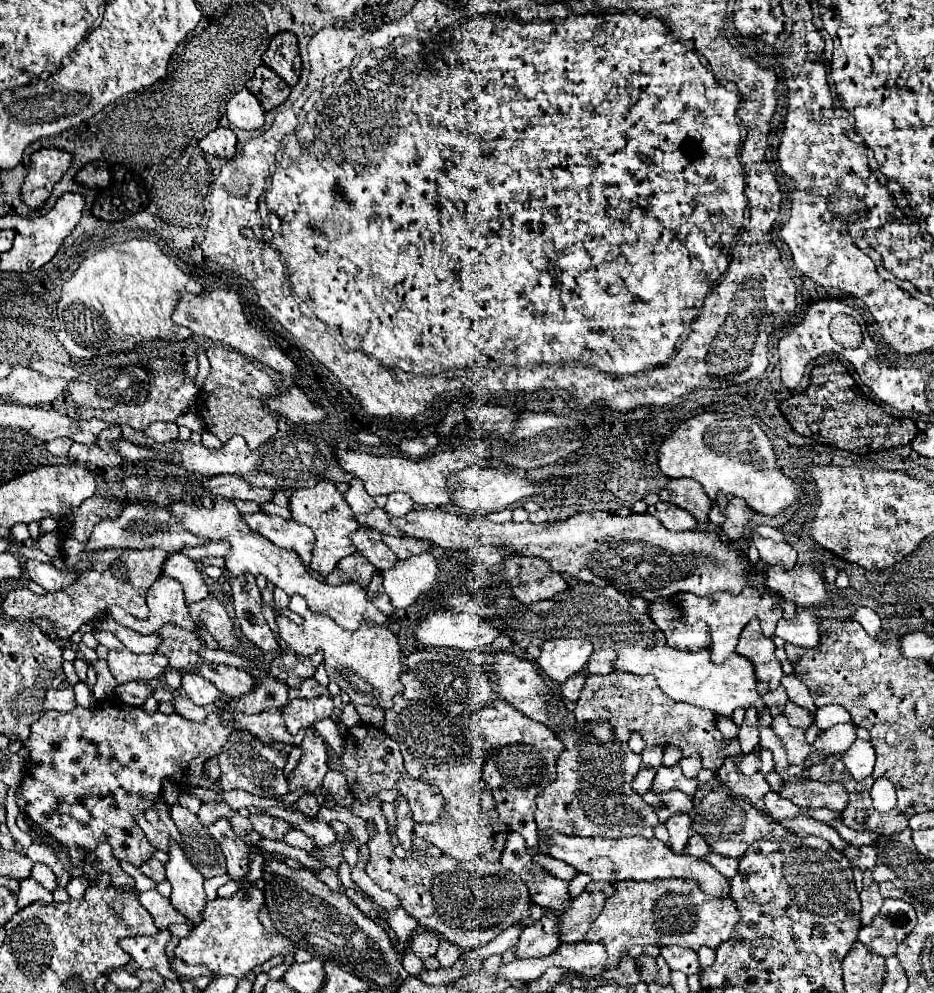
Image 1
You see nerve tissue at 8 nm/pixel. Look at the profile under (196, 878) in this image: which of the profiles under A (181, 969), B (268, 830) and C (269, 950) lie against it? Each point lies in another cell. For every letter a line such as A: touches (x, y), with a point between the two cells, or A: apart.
A: apart
B: apart
C: touches (201, 916)

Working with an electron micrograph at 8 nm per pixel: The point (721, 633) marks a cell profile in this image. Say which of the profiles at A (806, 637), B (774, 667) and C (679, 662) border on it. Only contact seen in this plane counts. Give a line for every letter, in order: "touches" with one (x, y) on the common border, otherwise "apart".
A: touches (776, 625)
B: touches (746, 625)
C: touches (715, 662)

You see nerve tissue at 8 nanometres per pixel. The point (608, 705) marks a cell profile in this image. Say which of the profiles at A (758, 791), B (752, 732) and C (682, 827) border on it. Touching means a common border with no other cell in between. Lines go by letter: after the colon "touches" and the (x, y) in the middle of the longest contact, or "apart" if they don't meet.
A: touches (724, 761)
B: touches (740, 746)
C: apart

